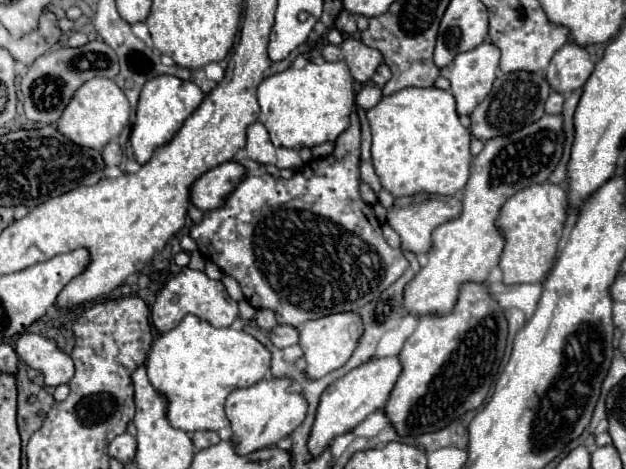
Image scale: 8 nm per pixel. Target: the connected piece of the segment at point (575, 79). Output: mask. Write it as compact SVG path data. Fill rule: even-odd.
M567 42L551 58L551 64L547 68L547 78L555 92L567 94L581 88L591 76L593 68L595 62L591 60L589 48L579 46L575 42Z

